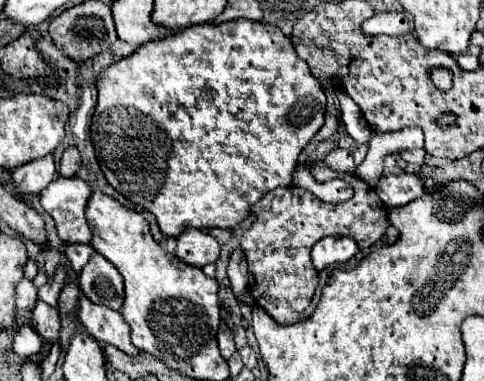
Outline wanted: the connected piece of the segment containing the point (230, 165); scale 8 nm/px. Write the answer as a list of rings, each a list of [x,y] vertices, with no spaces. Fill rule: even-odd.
[[[231,20],[221,26],[215,24],[197,24],[193,28],[187,28],[179,34],[165,36],[155,42],[147,42],[141,48],[137,48],[131,56],[115,60],[107,70],[103,70],[97,78],[97,92],[99,92],[99,102],[93,114],[91,122],[91,138],[95,146],[95,154],[99,160],[99,166],[103,170],[105,180],[127,200],[133,204],[149,210],[161,228],[165,236],[177,238],[183,228],[229,228],[233,230],[239,226],[247,216],[251,214],[251,206],[261,198],[253,196],[253,188],[261,194],[277,188],[277,186],[291,186],[293,182],[293,171],[298,164],[301,150],[311,142],[311,138],[319,132],[319,128],[324,124],[325,92],[321,84],[313,78],[309,66],[305,60],[301,60],[293,46],[291,40],[273,24],[265,22],[251,22],[251,20]]]

